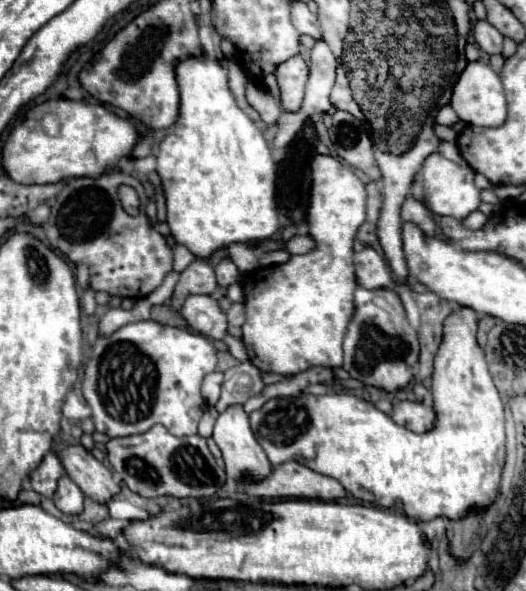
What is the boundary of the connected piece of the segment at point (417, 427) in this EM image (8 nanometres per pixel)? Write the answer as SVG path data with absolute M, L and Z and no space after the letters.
M401 401L395 405L393 421L413 433L427 433L435 427L435 411L431 407L425 407L423 403Z

